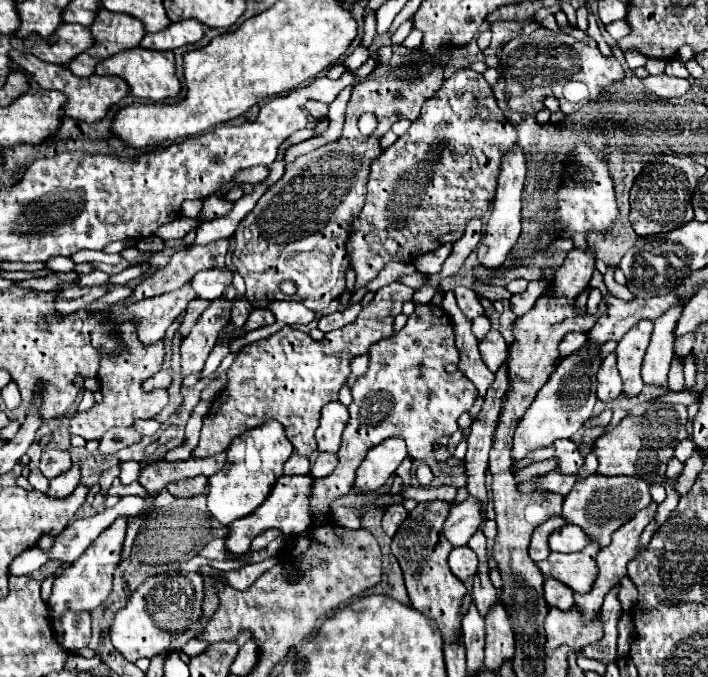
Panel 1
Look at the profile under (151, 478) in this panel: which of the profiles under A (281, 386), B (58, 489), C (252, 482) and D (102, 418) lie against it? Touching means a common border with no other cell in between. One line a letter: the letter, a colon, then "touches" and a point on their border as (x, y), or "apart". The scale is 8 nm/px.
A: touches (208, 456)
B: apart
C: touches (220, 468)
D: apart

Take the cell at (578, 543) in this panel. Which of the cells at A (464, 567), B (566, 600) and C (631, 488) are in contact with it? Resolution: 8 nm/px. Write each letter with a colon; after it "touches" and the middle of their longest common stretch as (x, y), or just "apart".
A: apart
B: apart
C: touches (581, 528)

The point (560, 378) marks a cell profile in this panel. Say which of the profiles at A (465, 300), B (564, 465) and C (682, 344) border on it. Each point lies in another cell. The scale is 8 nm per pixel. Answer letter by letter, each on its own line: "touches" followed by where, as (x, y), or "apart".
A: apart
B: touches (562, 438)
C: apart

